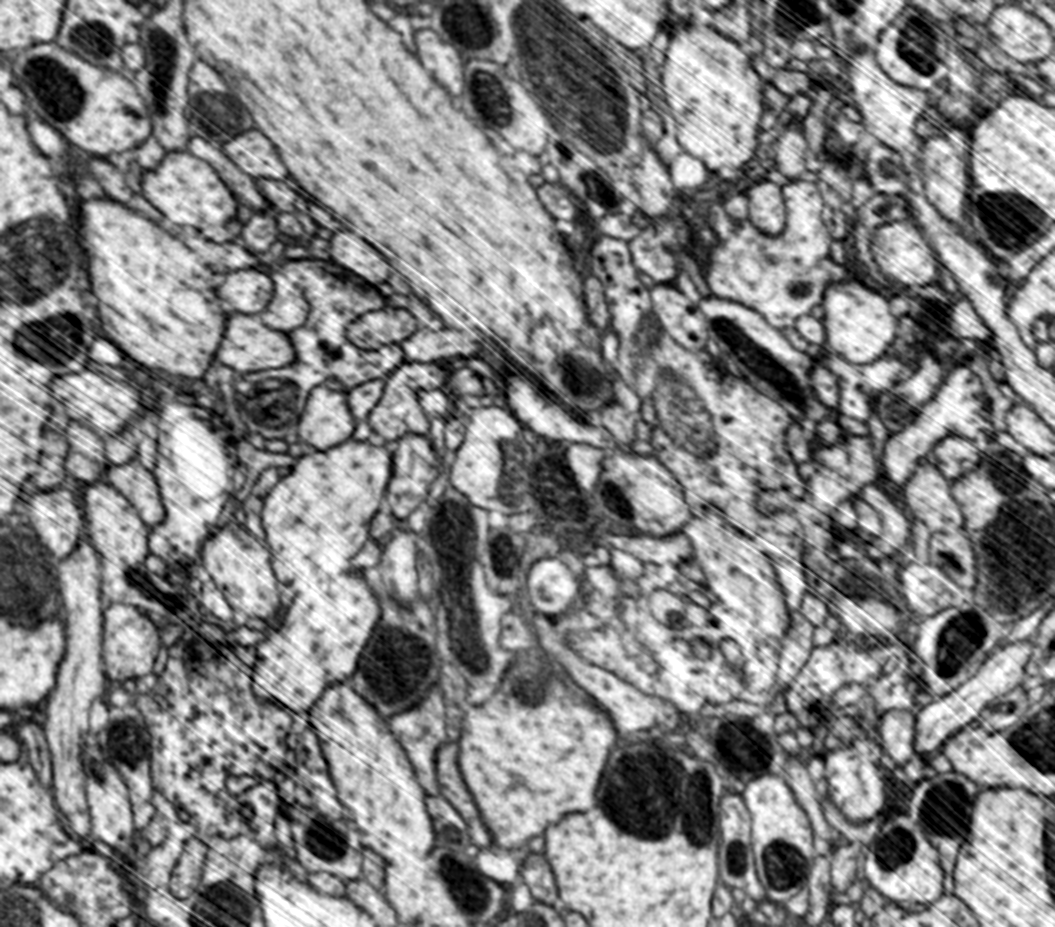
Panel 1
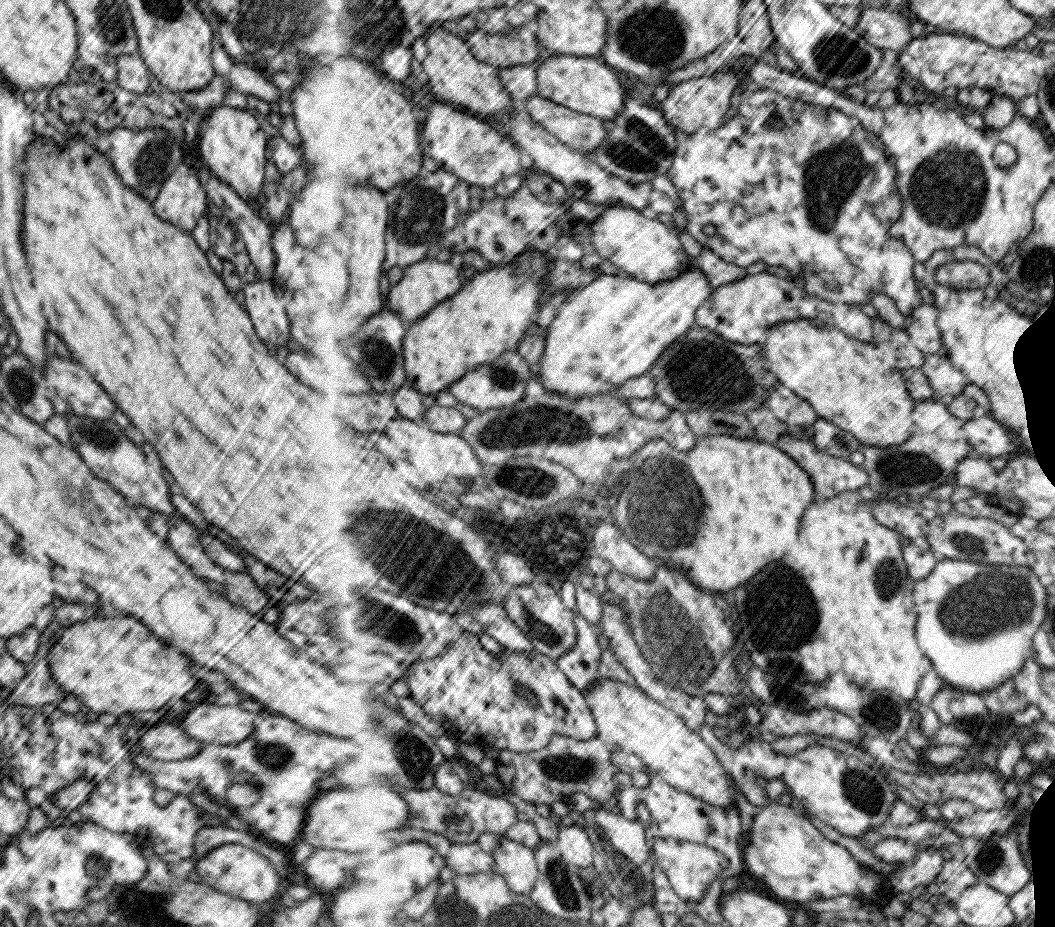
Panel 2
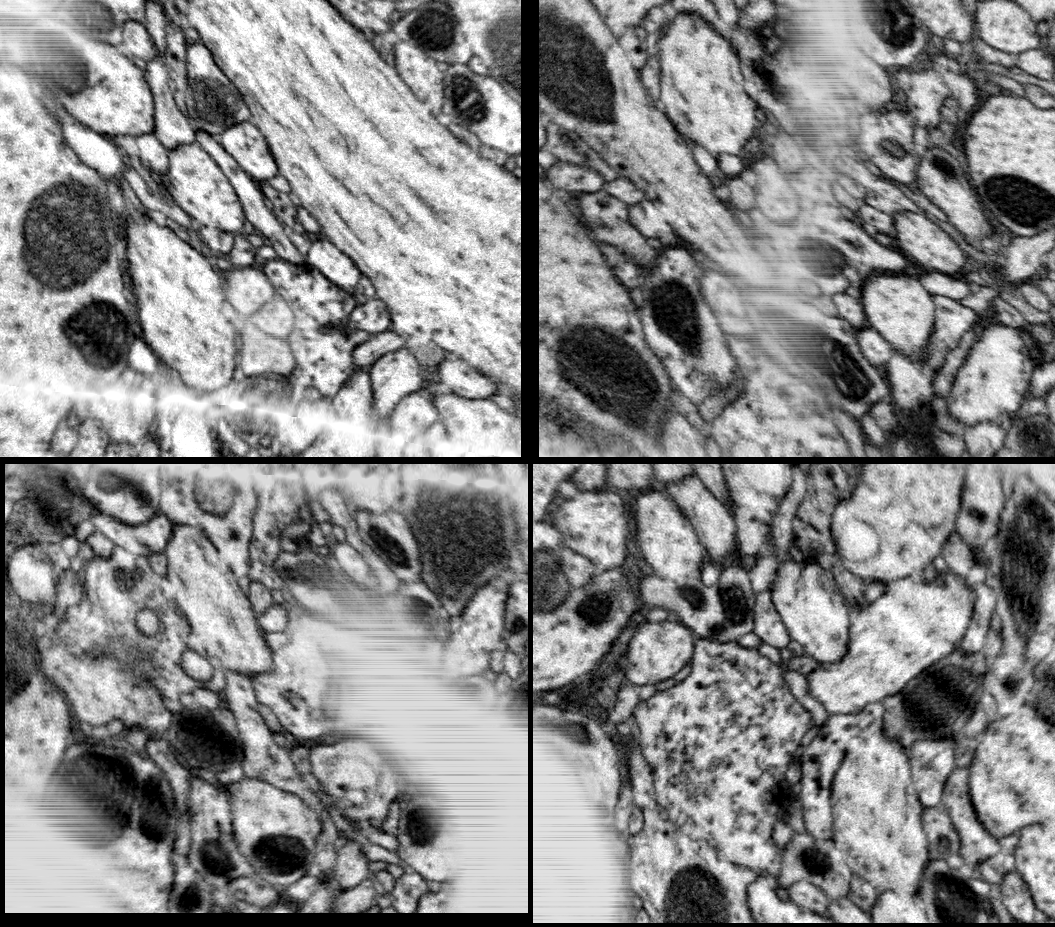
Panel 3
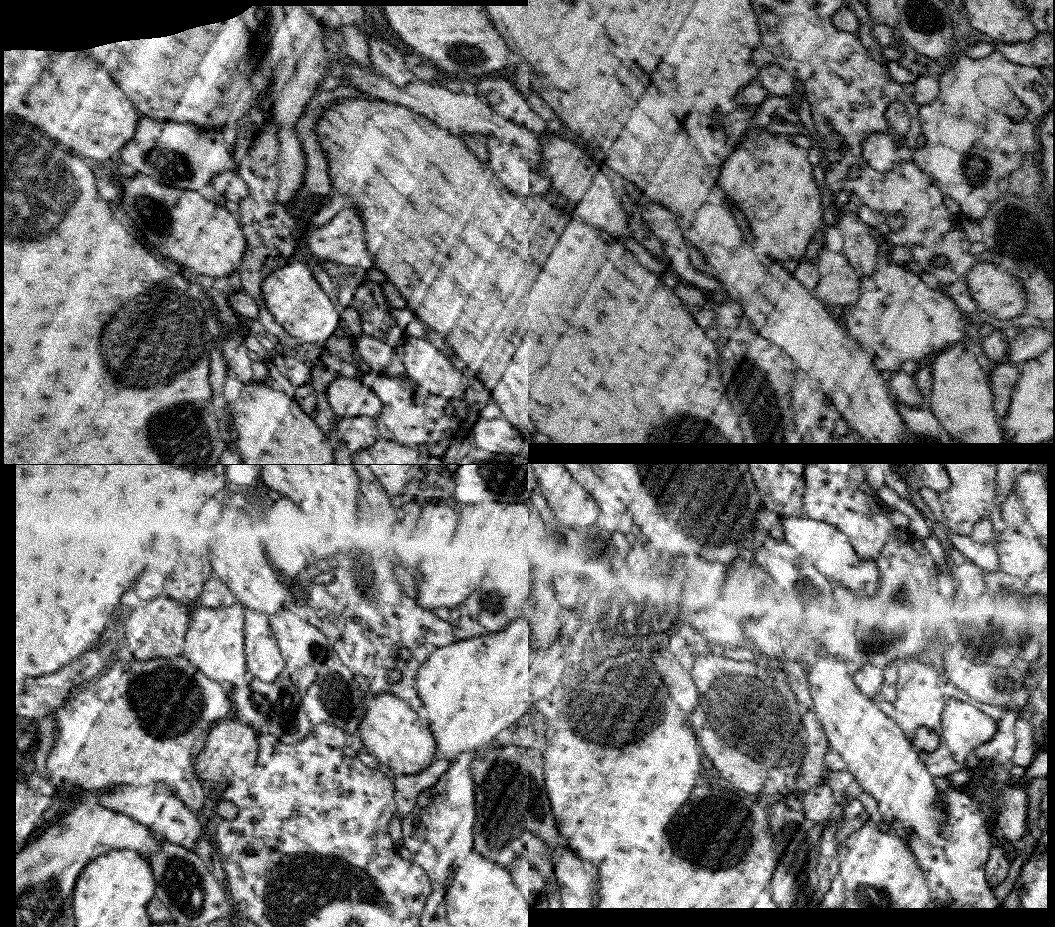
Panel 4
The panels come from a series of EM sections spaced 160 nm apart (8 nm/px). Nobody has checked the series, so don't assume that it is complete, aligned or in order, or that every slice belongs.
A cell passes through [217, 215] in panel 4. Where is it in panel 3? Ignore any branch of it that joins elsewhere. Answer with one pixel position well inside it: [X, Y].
[100, 85]

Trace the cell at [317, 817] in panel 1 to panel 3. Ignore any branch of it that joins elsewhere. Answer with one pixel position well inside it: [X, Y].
[817, 861]

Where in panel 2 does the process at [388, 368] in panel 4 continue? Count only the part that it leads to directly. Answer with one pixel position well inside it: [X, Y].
[260, 241]

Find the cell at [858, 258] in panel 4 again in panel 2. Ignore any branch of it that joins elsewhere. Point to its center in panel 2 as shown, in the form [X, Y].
[162, 740]

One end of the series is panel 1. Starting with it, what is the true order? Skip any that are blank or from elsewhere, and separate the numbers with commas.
1, 3, 2, 4

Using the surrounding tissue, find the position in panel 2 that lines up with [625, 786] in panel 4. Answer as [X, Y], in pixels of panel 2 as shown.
[733, 525]

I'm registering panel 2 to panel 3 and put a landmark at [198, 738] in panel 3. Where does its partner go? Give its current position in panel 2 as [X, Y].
[733, 703]

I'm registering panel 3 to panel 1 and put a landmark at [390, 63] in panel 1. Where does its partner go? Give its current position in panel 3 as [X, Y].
[360, 64]

